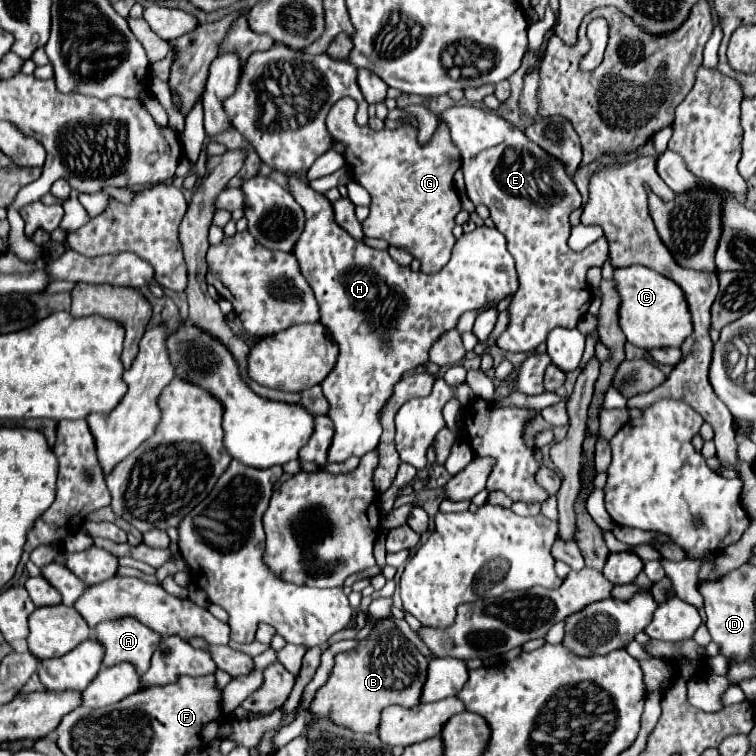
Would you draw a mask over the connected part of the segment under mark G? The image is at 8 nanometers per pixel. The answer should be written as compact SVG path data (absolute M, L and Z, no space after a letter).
M341 98L331 106L327 114L327 128L335 142L347 144L345 160L353 170L353 178L361 186L365 186L373 198L373 214L369 214L363 220L365 236L383 238L393 246L407 248L415 258L421 260L423 272L439 272L449 262L451 250L455 246L455 236L451 234L451 230L455 226L455 216L461 210L461 198L457 196L455 186L453 186L453 174L461 168L461 154L457 152L449 136L449 128L445 128L445 124L439 124L431 140L425 144L419 144L415 126L375 132L369 126L355 124L355 100L353 98Z

